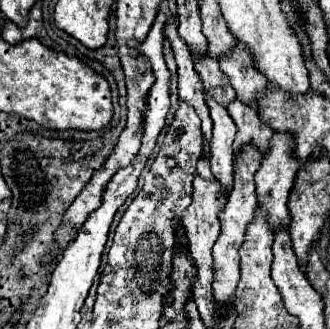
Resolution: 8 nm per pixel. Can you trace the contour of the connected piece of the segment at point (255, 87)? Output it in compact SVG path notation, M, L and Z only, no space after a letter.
M238 43L234 49L234 55L228 59L220 59L220 69L228 75L238 99L248 105L258 109L258 99L266 91L266 77L254 69L250 55L246 55L246 49Z

